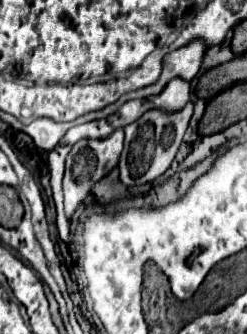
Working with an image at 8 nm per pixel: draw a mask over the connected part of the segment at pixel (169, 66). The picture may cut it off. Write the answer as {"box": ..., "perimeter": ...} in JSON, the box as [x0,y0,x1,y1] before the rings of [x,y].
{"box":[123,41,205,101],"perimeter":[[[193,41],[193,45],[185,45],[185,49],[177,49],[169,55],[165,55],[163,73],[161,73],[159,81],[155,85],[145,87],[145,89],[125,93],[123,97],[129,97],[129,101],[131,101],[131,99],[147,99],[151,95],[159,95],[173,77],[181,77],[185,81],[191,81],[201,67],[203,53],[205,53],[205,45],[201,45],[201,41]]]}

